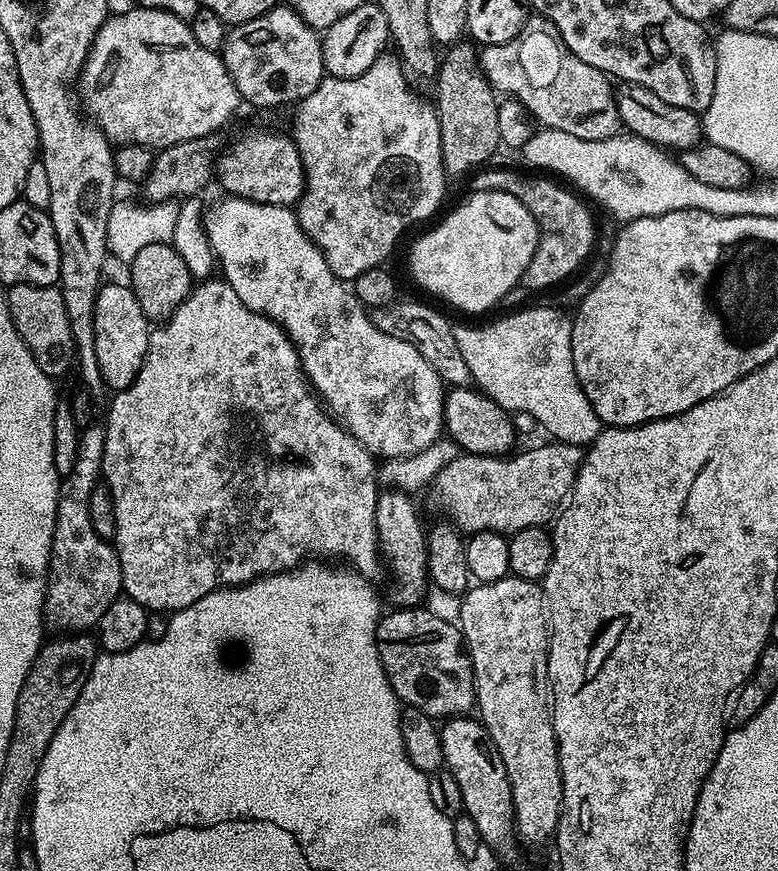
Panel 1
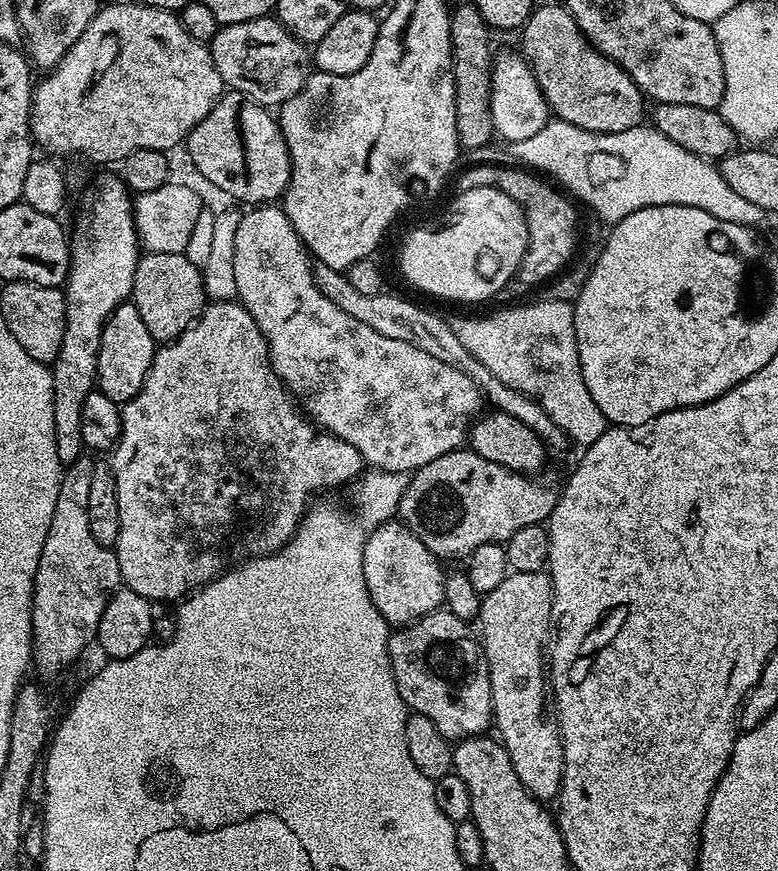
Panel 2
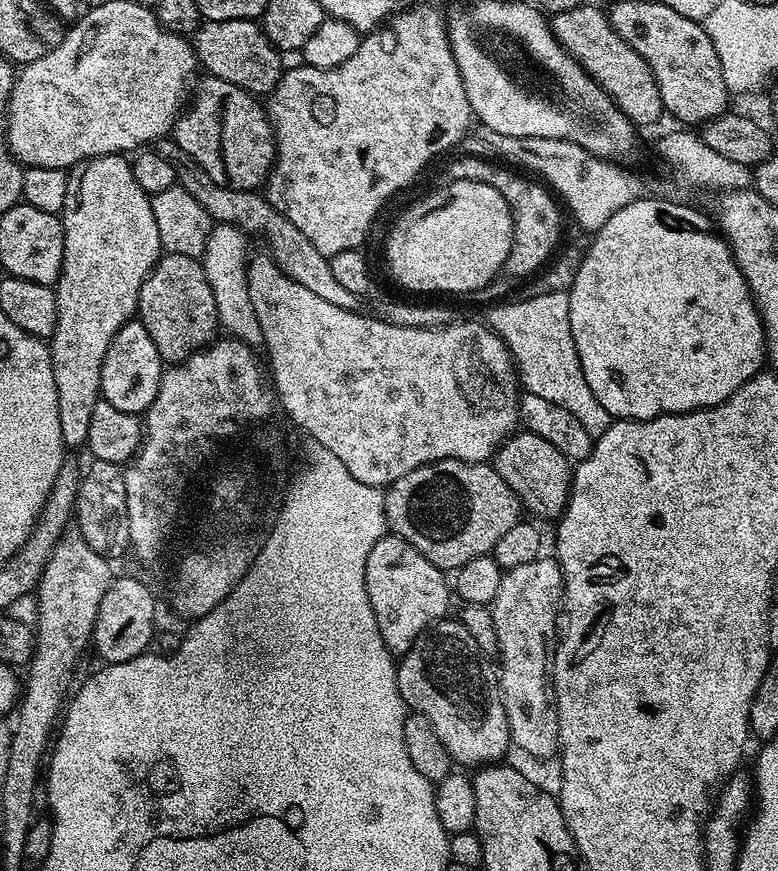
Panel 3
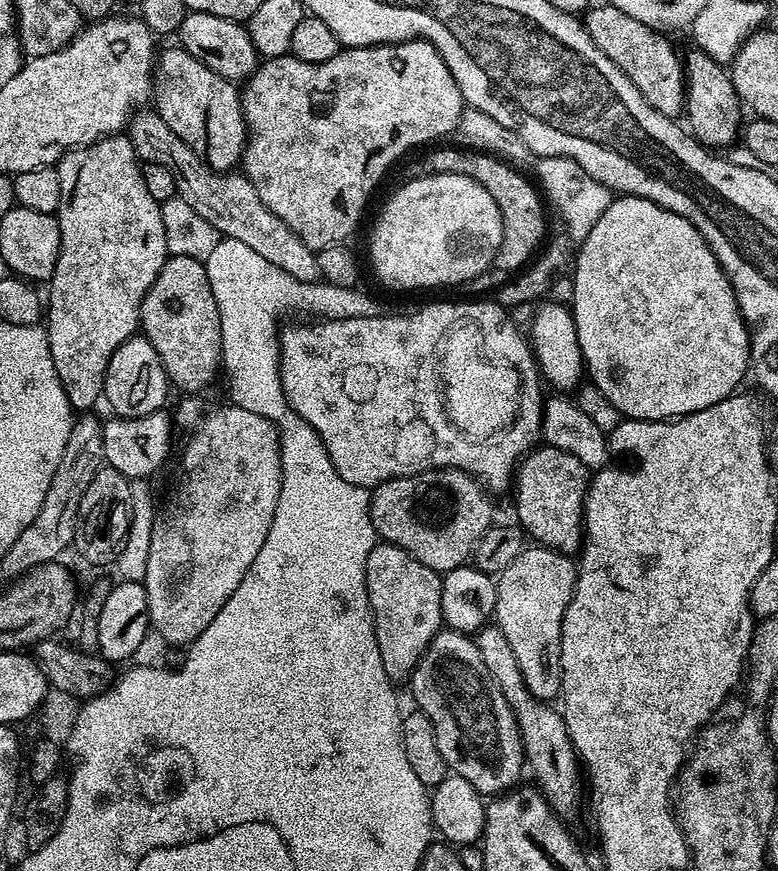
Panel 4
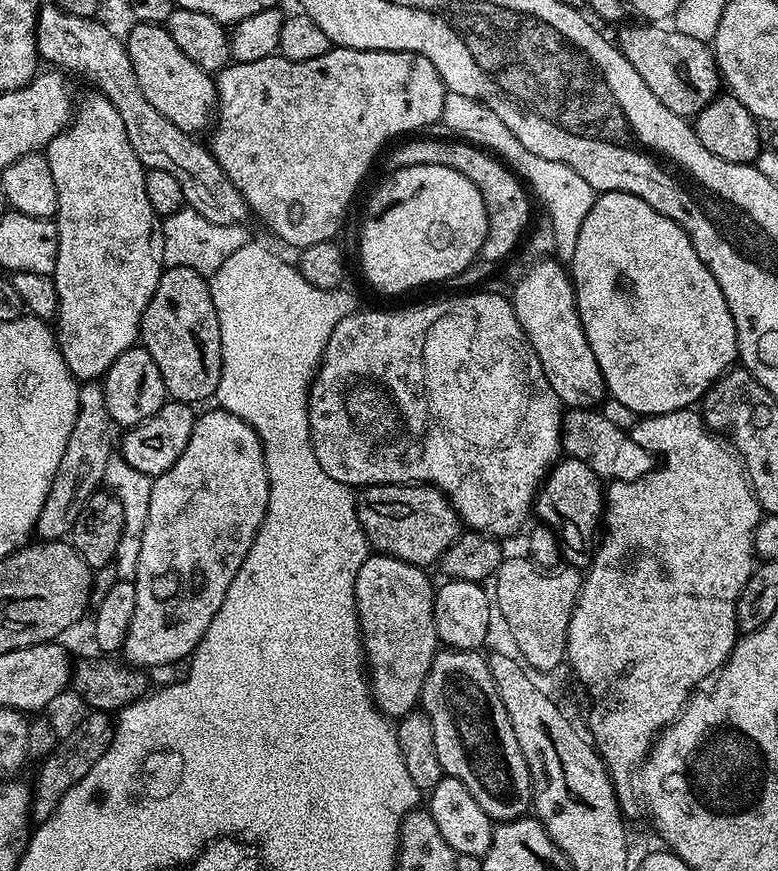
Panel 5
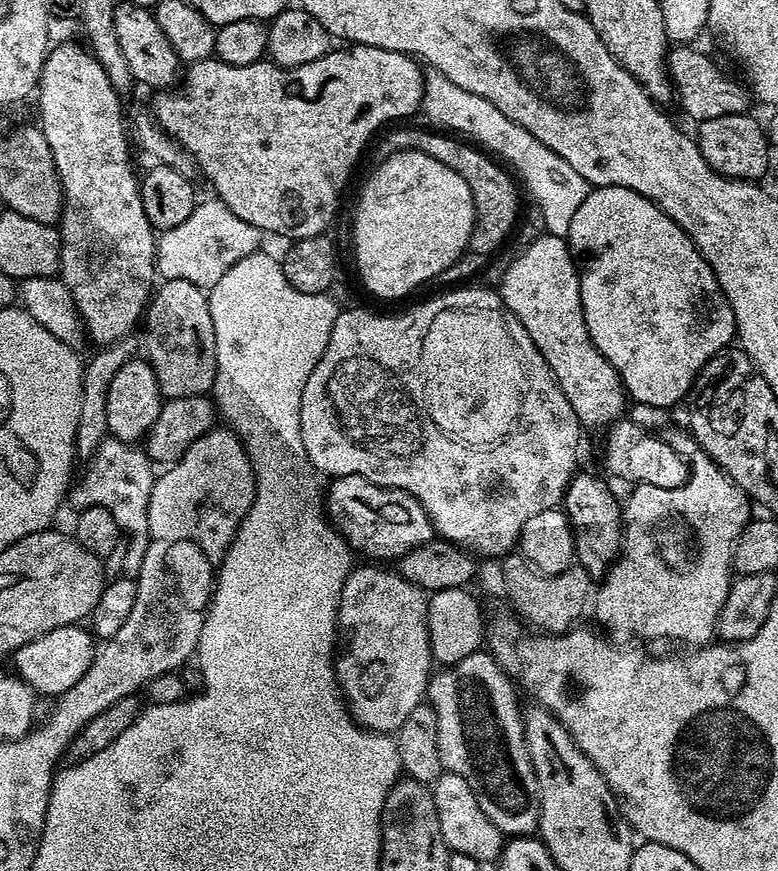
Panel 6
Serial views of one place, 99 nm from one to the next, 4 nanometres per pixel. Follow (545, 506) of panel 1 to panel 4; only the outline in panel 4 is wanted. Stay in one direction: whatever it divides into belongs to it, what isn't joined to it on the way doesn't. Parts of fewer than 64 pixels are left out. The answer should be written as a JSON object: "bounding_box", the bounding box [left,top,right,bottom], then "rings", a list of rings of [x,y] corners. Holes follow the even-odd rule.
{"bounding_box":[368,468,493,574],"rings":[[[435,468],[382,482],[371,489],[368,509],[383,543],[406,550],[422,566],[443,574],[465,567],[482,534],[493,527],[491,499],[488,489],[461,468]]]}

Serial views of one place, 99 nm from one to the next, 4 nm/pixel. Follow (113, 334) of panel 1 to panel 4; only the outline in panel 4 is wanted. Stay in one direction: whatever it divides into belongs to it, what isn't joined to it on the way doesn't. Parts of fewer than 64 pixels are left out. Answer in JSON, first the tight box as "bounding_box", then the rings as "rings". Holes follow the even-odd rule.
{"bounding_box":[103,334,170,418],"rings":[[[137,334],[122,342],[106,366],[103,399],[113,408],[116,416],[138,418],[151,412],[159,412],[165,407],[164,399],[170,393],[168,375],[150,342],[142,334]]]}

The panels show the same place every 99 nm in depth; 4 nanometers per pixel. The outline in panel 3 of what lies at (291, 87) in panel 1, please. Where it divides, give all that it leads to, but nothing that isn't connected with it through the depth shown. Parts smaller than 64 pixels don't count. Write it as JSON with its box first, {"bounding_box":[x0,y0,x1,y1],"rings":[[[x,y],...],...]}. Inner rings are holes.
{"bounding_box":[191,20,282,98],"rings":[[[204,20],[191,37],[196,59],[209,76],[217,76],[226,82],[234,82],[242,90],[257,98],[267,97],[282,75],[282,53],[266,38],[263,27],[256,20]]]}

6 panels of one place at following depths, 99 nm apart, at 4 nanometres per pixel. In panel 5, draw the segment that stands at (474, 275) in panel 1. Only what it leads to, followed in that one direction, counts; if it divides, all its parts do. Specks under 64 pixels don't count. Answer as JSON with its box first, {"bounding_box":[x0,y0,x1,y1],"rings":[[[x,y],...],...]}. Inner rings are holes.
{"bounding_box":[360,166,488,292],"rings":[[[406,166],[387,174],[369,198],[368,213],[360,228],[360,268],[365,278],[380,292],[408,292],[423,284],[451,281],[454,274],[477,260],[482,242],[486,242],[488,215],[478,186],[450,166]]]}

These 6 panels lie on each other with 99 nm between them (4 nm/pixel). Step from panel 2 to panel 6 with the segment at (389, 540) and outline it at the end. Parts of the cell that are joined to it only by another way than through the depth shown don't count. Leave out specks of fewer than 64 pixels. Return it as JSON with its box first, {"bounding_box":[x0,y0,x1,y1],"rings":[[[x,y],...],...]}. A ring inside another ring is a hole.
{"bounding_box":[335,562,434,734],"rings":[[[372,562],[365,565],[365,568],[353,567],[352,573],[342,586],[336,615],[340,655],[335,661],[336,681],[340,684],[340,695],[344,697],[352,719],[361,728],[369,728],[371,732],[395,734],[402,722],[406,722],[410,710],[425,703],[428,681],[434,675],[428,633],[428,596],[423,588],[414,586],[414,582],[406,582],[406,578],[402,578],[399,571],[392,569],[391,572],[388,569],[391,567],[377,566]]]}

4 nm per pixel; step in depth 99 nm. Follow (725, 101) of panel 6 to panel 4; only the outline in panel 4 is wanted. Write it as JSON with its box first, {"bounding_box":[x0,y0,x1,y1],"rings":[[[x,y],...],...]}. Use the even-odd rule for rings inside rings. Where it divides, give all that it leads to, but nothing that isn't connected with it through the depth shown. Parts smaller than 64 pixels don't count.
{"bounding_box":[582,2,686,118],"rings":[[[600,2],[600,5],[589,7],[582,23],[584,29],[594,40],[594,46],[638,86],[642,98],[658,110],[658,114],[676,118],[686,108],[686,64],[676,53],[676,48],[667,40],[667,35],[661,34],[657,29],[638,22],[638,18],[630,18],[630,14],[622,14],[614,6],[607,2]],[[588,16],[588,17],[587,17]]]}

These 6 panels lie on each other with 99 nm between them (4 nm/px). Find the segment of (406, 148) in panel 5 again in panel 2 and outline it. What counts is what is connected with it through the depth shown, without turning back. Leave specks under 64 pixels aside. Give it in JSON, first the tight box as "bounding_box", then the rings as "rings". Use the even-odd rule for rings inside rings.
{"bounding_box":[455,164,577,286],"rings":[[[476,164],[457,178],[455,187],[462,192],[475,188],[497,188],[524,209],[528,245],[520,263],[518,278],[526,286],[540,283],[543,285],[551,281],[552,277],[559,276],[568,267],[577,251],[576,212],[572,209],[573,201],[559,187],[553,186],[547,179],[523,167],[512,167],[516,168],[499,168],[496,164]]]}

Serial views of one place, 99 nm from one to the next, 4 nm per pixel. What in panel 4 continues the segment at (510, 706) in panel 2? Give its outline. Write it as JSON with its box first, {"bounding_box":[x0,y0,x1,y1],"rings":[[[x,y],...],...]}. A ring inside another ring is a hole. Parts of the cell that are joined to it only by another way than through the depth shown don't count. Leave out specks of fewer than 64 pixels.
{"bounding_box":[494,546,577,702],"rings":[[[528,546],[518,554],[518,558],[514,558],[514,562],[510,562],[510,566],[506,566],[504,572],[499,573],[496,580],[494,622],[502,634],[506,634],[514,650],[514,658],[518,658],[518,670],[528,687],[528,695],[541,702],[555,701],[560,695],[560,623],[576,585],[577,571],[573,557],[563,556],[552,548]]]}

